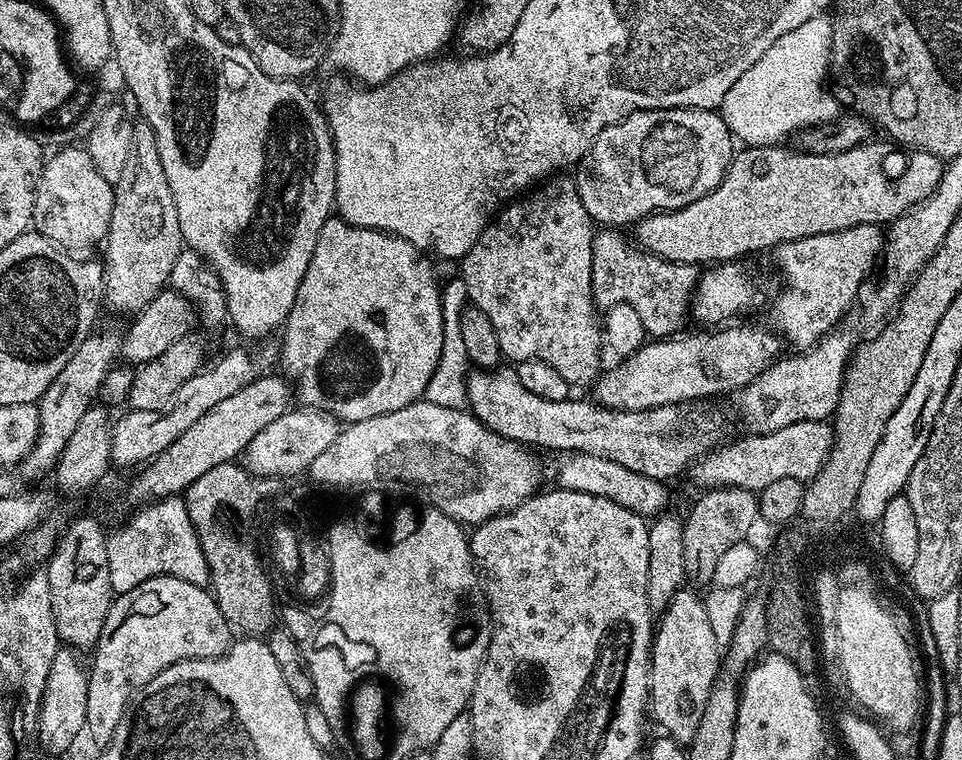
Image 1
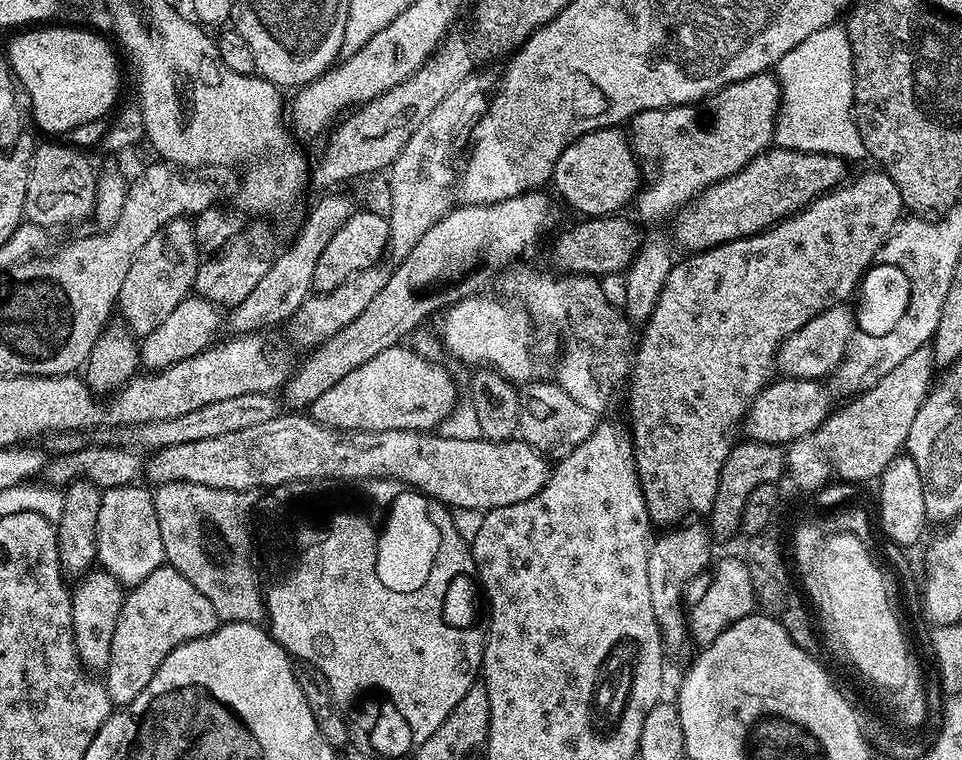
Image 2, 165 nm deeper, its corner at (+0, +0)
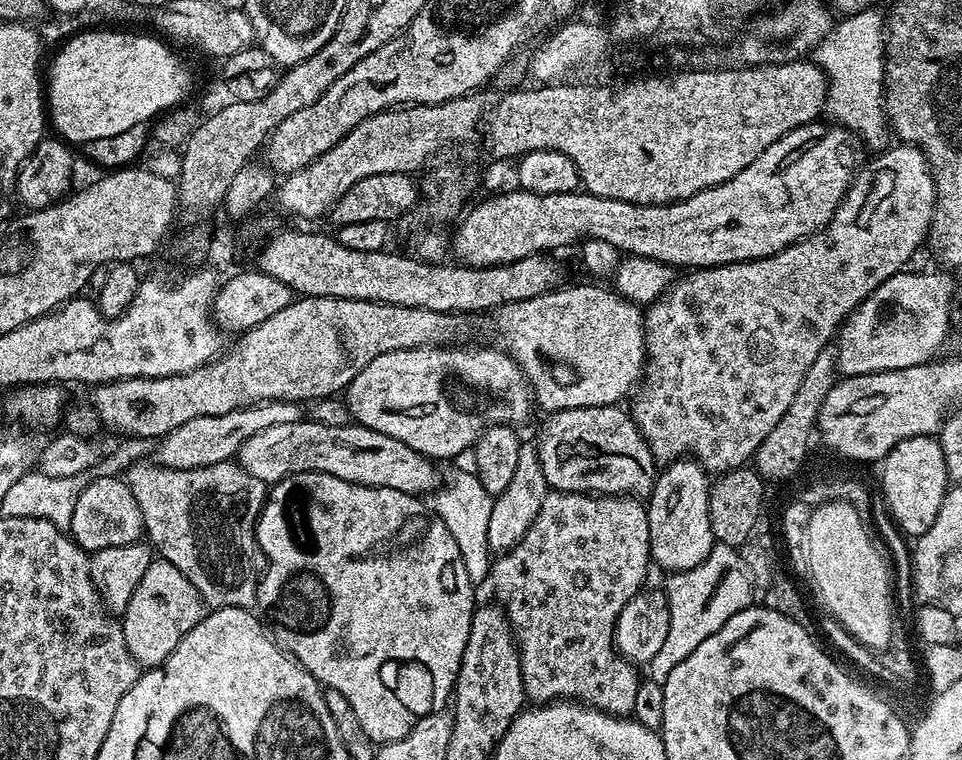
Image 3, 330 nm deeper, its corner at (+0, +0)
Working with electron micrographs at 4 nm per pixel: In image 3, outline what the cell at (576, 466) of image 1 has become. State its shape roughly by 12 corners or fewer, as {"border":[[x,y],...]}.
{"border":[[309,418],[246,438],[265,486],[334,474],[419,497],[442,480],[418,450],[351,422]]}

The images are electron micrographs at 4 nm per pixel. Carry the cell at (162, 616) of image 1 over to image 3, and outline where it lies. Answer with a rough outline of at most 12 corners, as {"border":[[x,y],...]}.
{"border":[[154,558],[122,614],[126,646],[156,668],[204,620],[178,566]]}

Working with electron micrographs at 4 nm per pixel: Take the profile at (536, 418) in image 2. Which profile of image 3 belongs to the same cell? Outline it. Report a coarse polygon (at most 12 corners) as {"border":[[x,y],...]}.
{"border":[[623,407],[553,412],[549,489],[647,498],[658,465]]}

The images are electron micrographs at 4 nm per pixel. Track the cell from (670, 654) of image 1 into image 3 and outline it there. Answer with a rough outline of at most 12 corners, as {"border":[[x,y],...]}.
{"border":[[673,460],[647,497],[650,560],[698,566],[713,546],[709,473]]}

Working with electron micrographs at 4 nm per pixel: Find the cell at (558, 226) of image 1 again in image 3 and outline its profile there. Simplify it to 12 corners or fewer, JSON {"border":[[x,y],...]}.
{"border":[[903,142],[830,222],[643,313],[657,465],[745,467],[818,352],[922,248]]}

